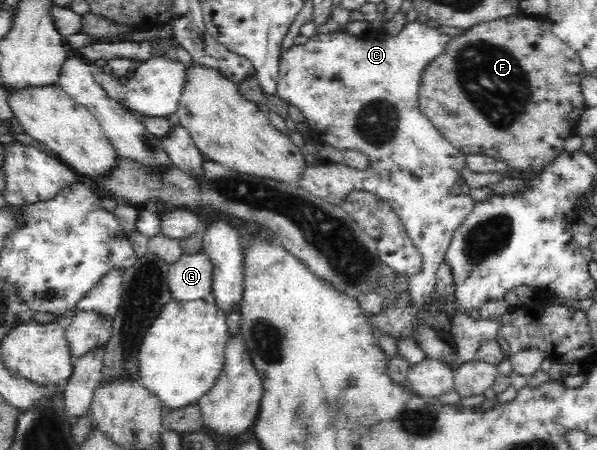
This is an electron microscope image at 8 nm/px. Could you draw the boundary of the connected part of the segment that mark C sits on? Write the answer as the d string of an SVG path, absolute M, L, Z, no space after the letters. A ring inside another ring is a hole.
M419 20L408 21L403 25L402 29L396 32L386 31L386 29L374 29L365 32L363 35L352 35L350 32L345 33L336 30L335 32L329 33L319 33L314 34L310 39L300 45L294 44L289 47L282 55L279 57L278 62L278 81L277 81L277 95L278 99L282 99L287 104L294 105L298 107L302 115L304 115L305 123L304 126L307 128L308 134L314 138L319 143L328 143L331 146L337 148L338 150L343 150L344 148L356 148L367 157L367 166L362 170L357 170L354 168L344 168L344 167L332 167L326 163L318 163L315 165L304 164L299 174L295 177L293 181L298 189L303 189L316 197L319 197L322 201L326 202L327 205L332 207L340 207L350 193L356 191L361 193L368 193L377 195L380 199L385 201L391 208L392 211L398 216L398 219L403 223L406 233L412 240L412 243L420 254L424 258L425 271L422 271L419 275L411 277L413 283L411 286L413 297L419 305L424 305L430 301L430 293L434 291L436 285L436 269L440 262L445 259L445 255L450 247L454 232L458 229L458 226L470 215L470 212L474 209L475 201L469 200L462 195L455 196L451 193L452 187L455 185L455 181L460 177L460 171L466 167L466 153L460 150L460 148L454 146L450 140L447 140L438 128L430 121L430 118L420 110L420 83L422 83L423 76L425 75L427 67L434 61L438 59L446 45L450 43L452 39L448 33L442 33L438 29L438 25L432 24L430 22L422 23Z

